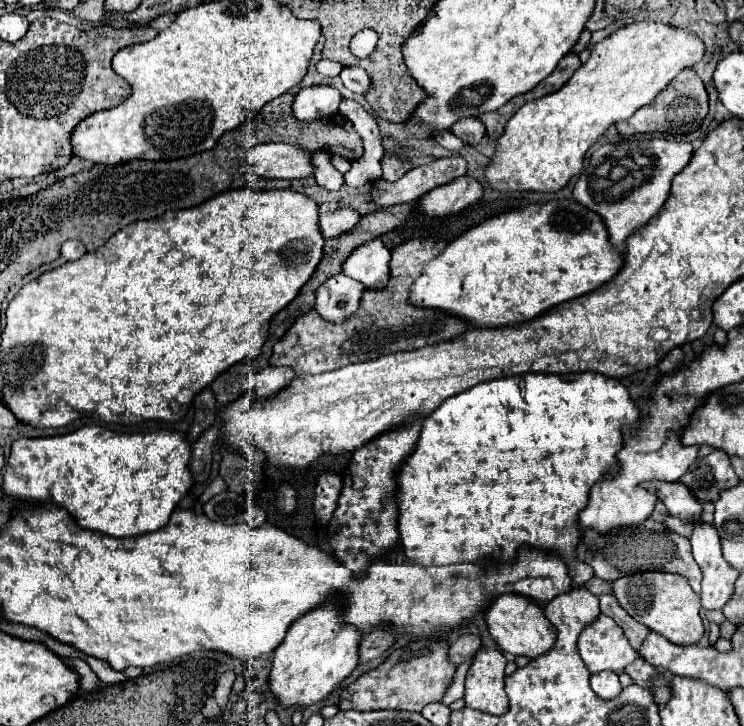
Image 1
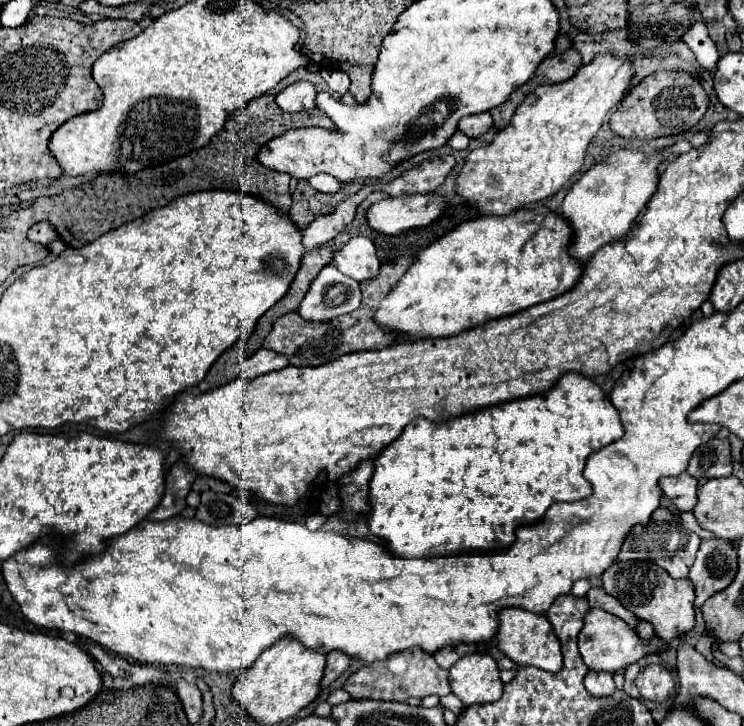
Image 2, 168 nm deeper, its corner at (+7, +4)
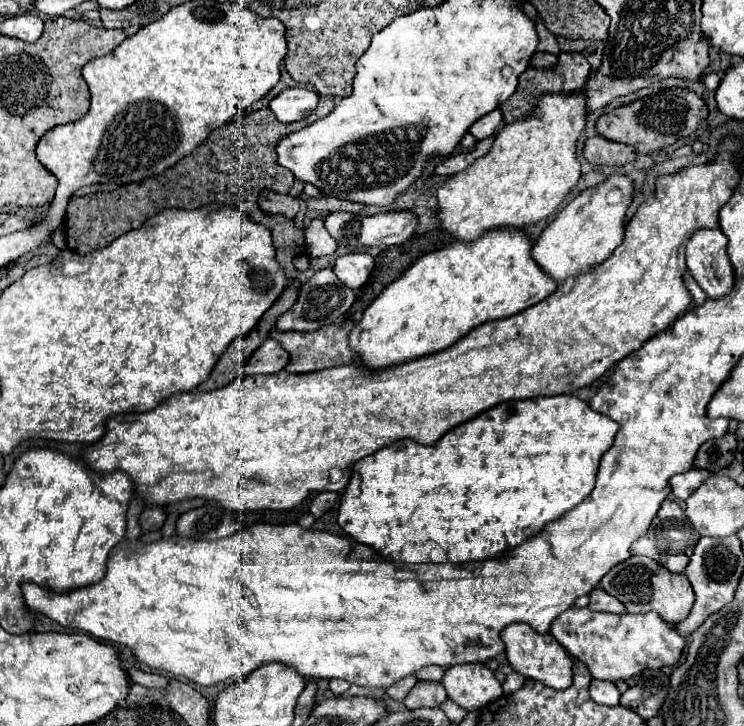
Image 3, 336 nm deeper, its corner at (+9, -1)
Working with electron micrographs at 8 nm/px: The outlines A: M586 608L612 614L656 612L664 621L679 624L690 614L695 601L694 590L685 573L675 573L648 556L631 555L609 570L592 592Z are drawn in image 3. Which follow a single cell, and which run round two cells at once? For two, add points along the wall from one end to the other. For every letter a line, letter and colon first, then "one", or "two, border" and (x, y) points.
A: two, border (600, 584), (624, 606), (627, 612)

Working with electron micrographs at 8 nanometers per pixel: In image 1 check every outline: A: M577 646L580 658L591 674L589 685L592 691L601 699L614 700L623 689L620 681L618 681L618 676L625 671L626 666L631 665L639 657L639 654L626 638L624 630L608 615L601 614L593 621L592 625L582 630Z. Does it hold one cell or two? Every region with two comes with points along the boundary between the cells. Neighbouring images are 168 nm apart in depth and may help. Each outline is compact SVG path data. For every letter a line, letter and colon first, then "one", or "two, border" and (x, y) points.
A: two, border (591, 674), (600, 671), (612, 671), (618, 675)

